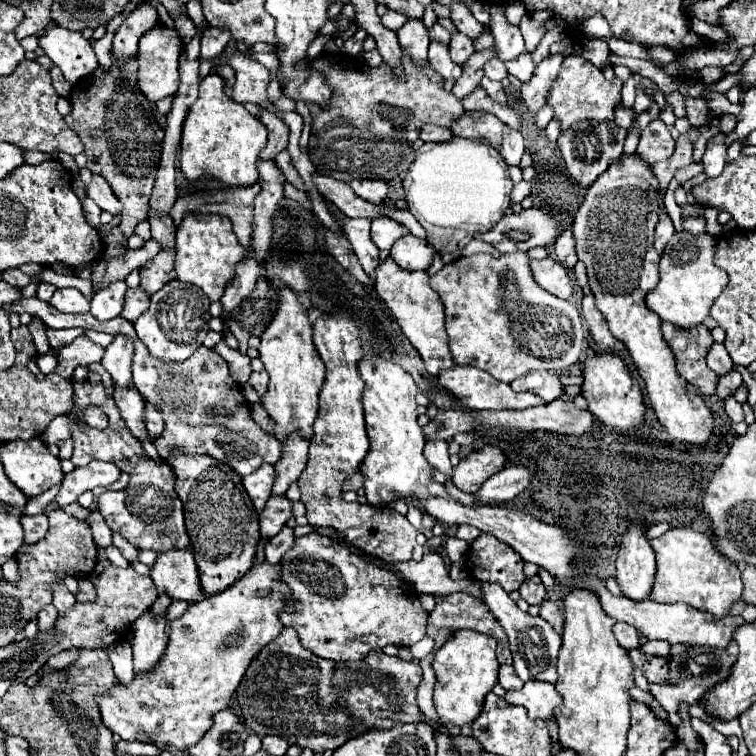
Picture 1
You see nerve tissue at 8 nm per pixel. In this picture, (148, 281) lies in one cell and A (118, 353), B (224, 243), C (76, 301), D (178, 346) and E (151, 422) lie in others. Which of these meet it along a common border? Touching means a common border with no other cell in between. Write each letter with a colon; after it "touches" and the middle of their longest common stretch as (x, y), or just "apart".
A: apart
B: touches (173, 263)
C: apart
D: touches (162, 286)
E: apart

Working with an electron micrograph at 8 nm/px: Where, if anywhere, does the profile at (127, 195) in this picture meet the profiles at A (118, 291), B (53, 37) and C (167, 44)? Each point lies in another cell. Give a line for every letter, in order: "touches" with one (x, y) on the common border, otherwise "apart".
A: apart
B: touches (85, 77)
C: touches (138, 88)

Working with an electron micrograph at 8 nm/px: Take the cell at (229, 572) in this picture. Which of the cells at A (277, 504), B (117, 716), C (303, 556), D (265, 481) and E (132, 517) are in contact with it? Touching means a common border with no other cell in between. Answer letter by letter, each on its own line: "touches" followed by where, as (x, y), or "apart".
A: touches (258, 526)
B: touches (233, 583)
C: apart
D: touches (248, 495)
E: touches (180, 501)

